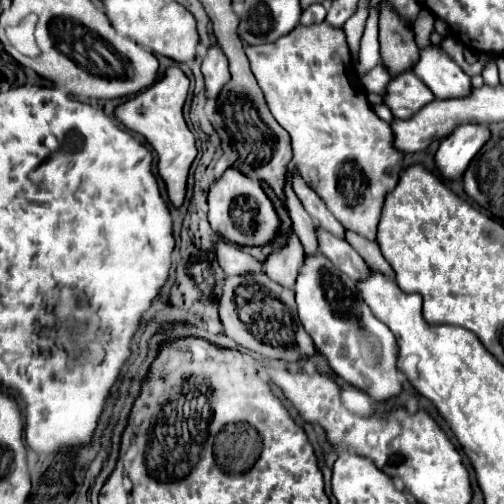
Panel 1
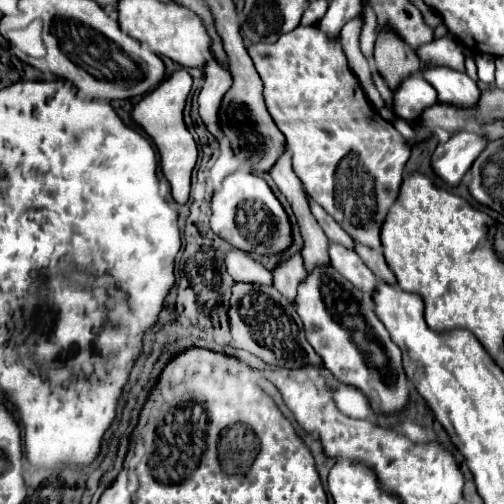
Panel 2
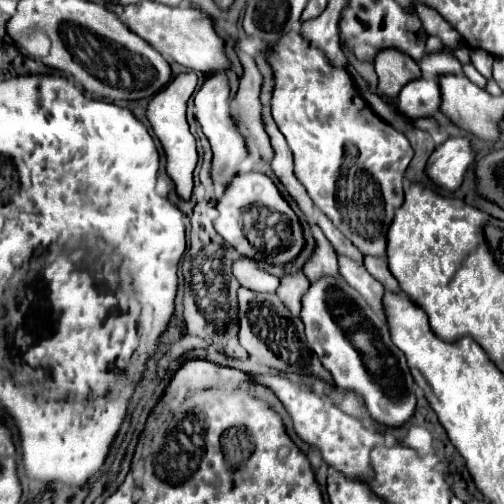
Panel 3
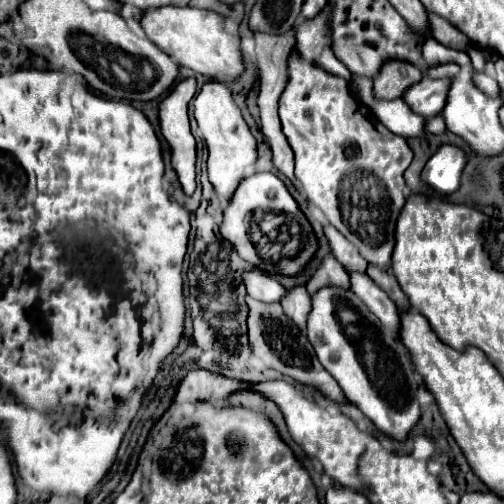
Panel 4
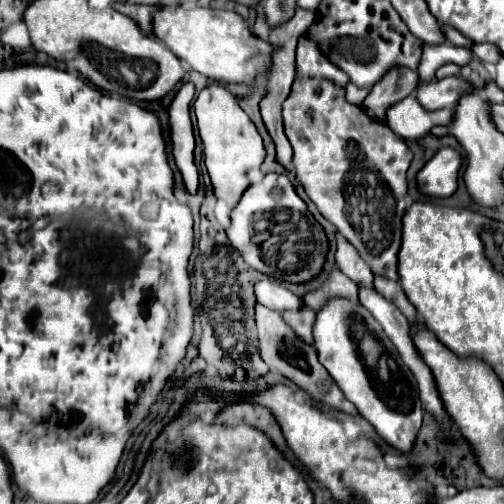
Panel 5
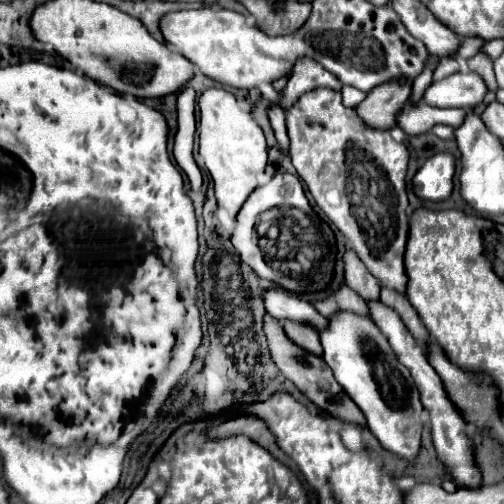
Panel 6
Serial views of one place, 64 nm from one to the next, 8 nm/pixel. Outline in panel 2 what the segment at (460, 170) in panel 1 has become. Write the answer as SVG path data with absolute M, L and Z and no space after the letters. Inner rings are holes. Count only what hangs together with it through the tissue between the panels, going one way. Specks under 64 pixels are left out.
M456 132L448 142L438 144L432 154L432 170L450 188L458 186L472 162L486 146L486 138L476 132Z

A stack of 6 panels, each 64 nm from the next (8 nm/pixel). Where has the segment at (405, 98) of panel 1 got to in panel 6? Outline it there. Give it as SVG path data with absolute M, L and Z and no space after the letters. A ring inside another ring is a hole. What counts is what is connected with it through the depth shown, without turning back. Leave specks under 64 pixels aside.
M456 72L442 82L428 86L424 102L434 108L478 108L486 98L488 86L476 72Z

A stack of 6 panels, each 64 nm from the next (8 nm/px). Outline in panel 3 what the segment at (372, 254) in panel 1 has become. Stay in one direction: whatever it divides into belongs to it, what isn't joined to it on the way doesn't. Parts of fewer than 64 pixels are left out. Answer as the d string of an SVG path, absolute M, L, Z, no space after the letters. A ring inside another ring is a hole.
M364 256L364 266L366 266L366 270L368 270L372 276L376 276L376 280L380 280L380 282L384 284L384 290L400 294L398 282L396 282L396 278L390 274L386 260L372 258L372 256Z

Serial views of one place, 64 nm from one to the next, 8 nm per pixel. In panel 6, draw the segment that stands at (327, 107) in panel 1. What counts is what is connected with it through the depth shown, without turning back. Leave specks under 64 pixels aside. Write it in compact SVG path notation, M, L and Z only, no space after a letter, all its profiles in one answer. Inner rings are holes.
M328 88L306 92L288 114L288 136L290 136L290 158L298 176L306 182L320 210L338 226L346 236L348 246L360 256L364 266L376 276L380 286L392 288L406 296L408 274L404 268L404 252L408 240L408 198L406 198L406 166L408 148L404 142L396 142L388 130L368 128L352 108L342 104L340 92Z

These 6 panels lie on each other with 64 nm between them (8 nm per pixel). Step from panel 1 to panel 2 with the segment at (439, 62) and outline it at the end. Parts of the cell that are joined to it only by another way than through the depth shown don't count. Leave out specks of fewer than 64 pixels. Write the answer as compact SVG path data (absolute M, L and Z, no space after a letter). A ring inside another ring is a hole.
M428 68L424 78L438 92L440 104L476 104L476 100L480 100L480 88L464 72L450 68Z

